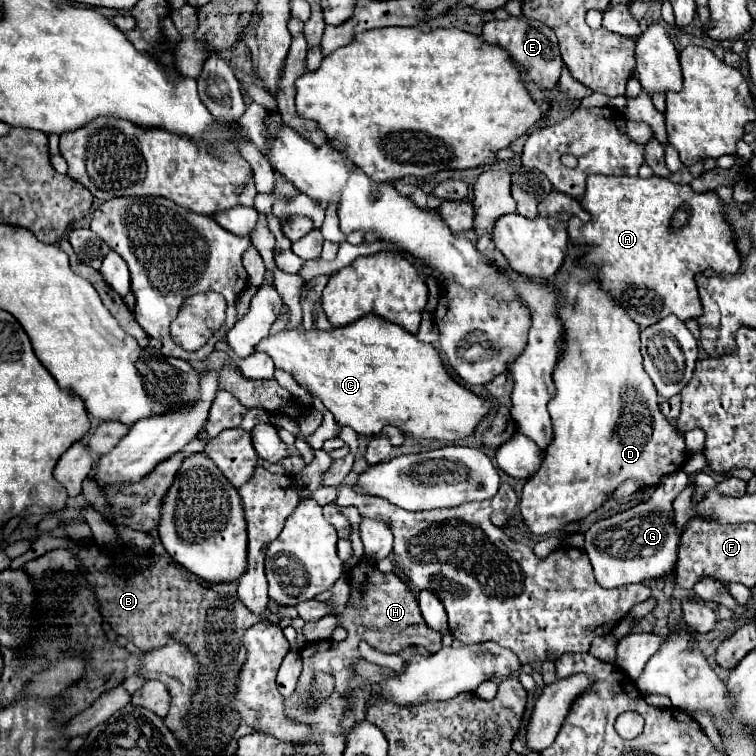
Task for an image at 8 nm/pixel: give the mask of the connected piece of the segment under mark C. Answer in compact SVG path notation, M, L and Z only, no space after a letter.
M364 315L354 323L348 323L344 327L332 327L328 331L316 327L304 329L304 325L298 325L296 329L282 329L280 333L262 339L256 345L256 351L270 355L276 369L290 373L300 387L304 387L308 393L324 403L324 407L334 415L338 425L348 425L358 435L378 435L382 427L394 425L410 437L452 443L468 437L474 431L476 423L490 409L488 401L476 397L448 375L438 357L438 351L430 343L418 341L416 335L378 315Z

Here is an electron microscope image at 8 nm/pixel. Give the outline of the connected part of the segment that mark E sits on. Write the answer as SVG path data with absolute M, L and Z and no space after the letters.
M508 17L506 21L488 21L482 29L482 37L486 43L502 47L512 61L528 73L528 77L540 89L554 89L562 71L562 57L558 49L558 41L554 31L538 21L530 21L526 17Z

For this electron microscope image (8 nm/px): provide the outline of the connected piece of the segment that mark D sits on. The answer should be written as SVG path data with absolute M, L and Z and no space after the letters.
M566 263L564 267L570 271L570 279L566 285L558 285L556 289L560 289L566 299L564 309L560 309L566 347L564 359L560 359L554 373L556 395L548 403L554 437L544 449L542 467L526 481L520 499L520 513L535 536L560 531L568 523L582 521L602 507L622 481L634 479L644 485L658 485L664 475L678 471L686 461L684 437L676 433L660 413L656 387L644 371L638 337L640 327L632 323L624 309L612 305L612 297L598 289L596 273L592 273L592 269L580 269L576 263Z

